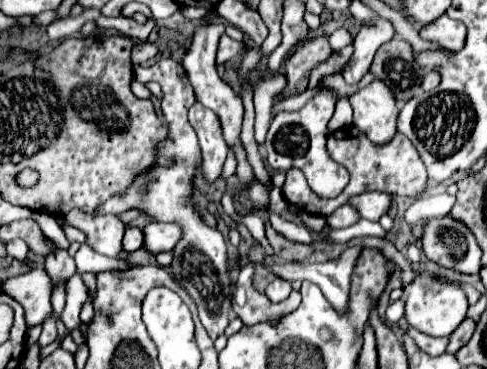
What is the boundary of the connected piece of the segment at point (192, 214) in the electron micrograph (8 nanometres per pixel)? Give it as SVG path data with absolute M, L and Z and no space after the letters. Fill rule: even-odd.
M159 60L151 67L140 64L133 65L134 76L142 76L142 81L159 82L163 90L163 116L167 120L169 134L157 148L157 160L153 168L141 172L133 184L123 192L111 196L97 214L115 212L117 216L127 210L141 210L153 222L175 222L181 226L181 238L173 248L171 276L187 290L187 294L197 302L201 324L205 326L211 340L223 334L229 324L231 314L231 282L229 282L229 260L227 260L227 244L217 228L207 226L201 212L197 210L197 202L193 198L193 180L201 166L201 148L197 142L197 134L187 120L187 112L195 102L193 86L185 74L185 68L171 60Z

